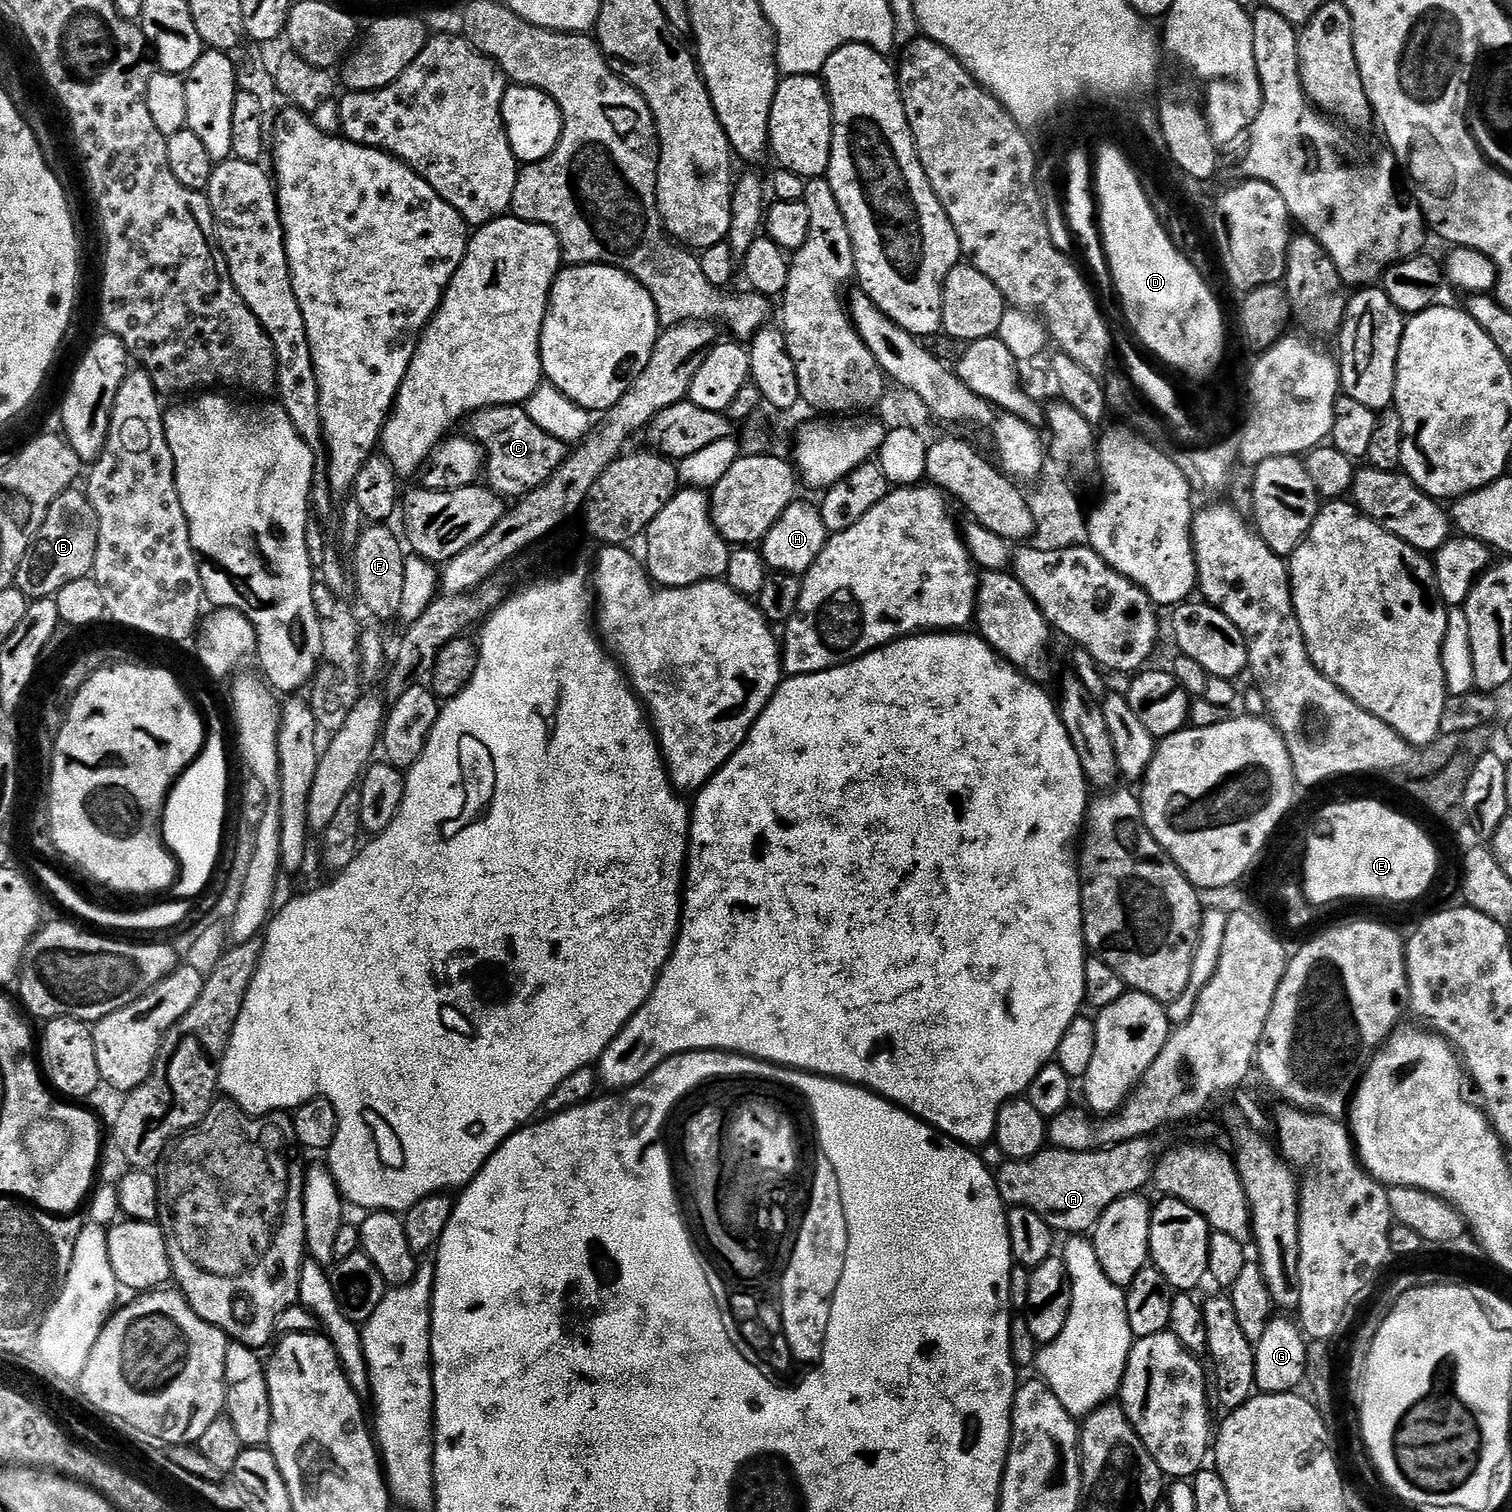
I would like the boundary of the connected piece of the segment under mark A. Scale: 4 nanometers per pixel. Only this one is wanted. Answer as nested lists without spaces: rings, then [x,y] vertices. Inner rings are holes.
[[[1139,1136],[1127,1140],[1124,1144],[1100,1146],[1090,1152],[1071,1152],[1065,1148],[1053,1147],[1051,1150],[1040,1152],[1030,1160],[1003,1161],[1000,1172],[995,1173],[996,1185],[1005,1205],[1018,1208],[1029,1208],[1044,1217],[1044,1220],[1057,1233],[1088,1234],[1102,1218],[1102,1214],[1118,1198],[1139,1193],[1153,1183],[1158,1151],[1155,1139]]]

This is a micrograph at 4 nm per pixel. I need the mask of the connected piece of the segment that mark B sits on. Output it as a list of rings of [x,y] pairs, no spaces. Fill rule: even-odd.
[[[76,486],[69,488],[54,503],[48,505],[36,537],[34,535],[31,537],[28,550],[20,559],[14,587],[28,597],[29,601],[55,597],[56,593],[62,590],[62,586],[75,580],[83,580],[92,571],[96,553],[96,512],[90,506],[87,495],[81,489],[79,492],[78,489],[79,487]]]

